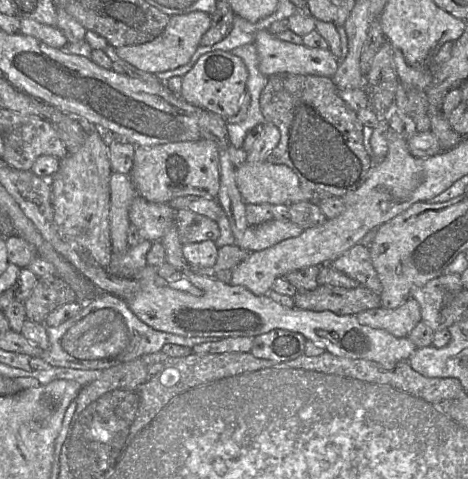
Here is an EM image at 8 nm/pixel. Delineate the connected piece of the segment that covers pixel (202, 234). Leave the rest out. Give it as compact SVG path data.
M188 209L175 212L174 226L183 245L206 240L216 241L220 236L220 229L215 220Z

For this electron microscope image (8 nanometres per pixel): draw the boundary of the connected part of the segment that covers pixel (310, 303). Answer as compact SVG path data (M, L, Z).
M318 285L310 291L298 291L293 299L297 308L332 311L337 315L356 315L381 306L380 295L362 285L355 288Z

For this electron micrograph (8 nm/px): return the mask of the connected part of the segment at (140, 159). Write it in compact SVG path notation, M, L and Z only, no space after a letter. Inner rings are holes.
M208 139L183 141L153 146L139 146L135 150L129 177L140 196L153 203L169 203L181 196L217 198L220 189L218 145Z

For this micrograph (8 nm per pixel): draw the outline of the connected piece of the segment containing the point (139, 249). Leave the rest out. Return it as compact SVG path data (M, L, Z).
M142 239L138 245L128 247L124 254L112 252L107 272L119 277L134 278L134 275L147 265L146 256L151 247L151 241Z

